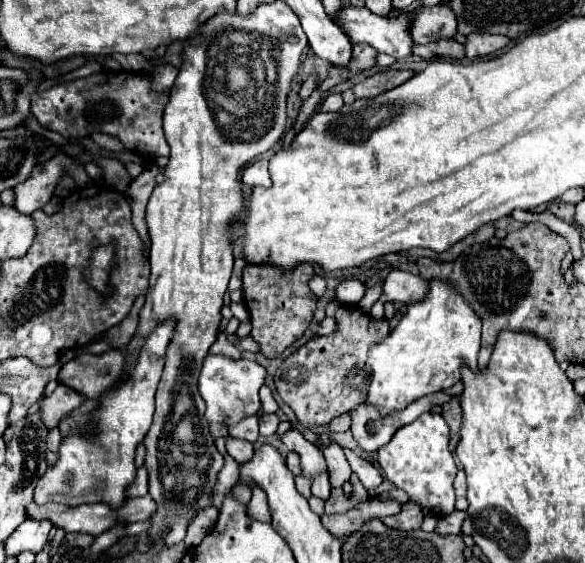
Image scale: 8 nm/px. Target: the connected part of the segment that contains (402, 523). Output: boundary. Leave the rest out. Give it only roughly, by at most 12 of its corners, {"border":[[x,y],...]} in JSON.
{"border":[[405,503],[397,515],[381,517],[393,529],[421,527],[423,511],[417,503]]}

